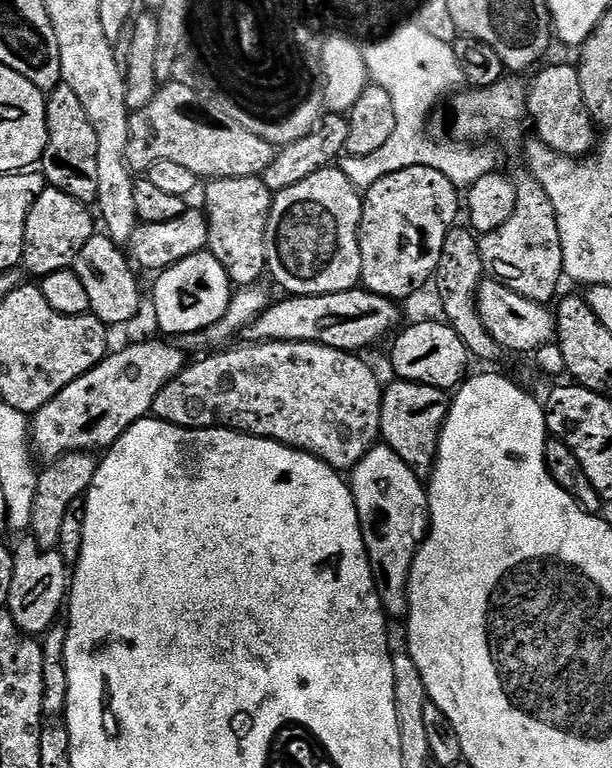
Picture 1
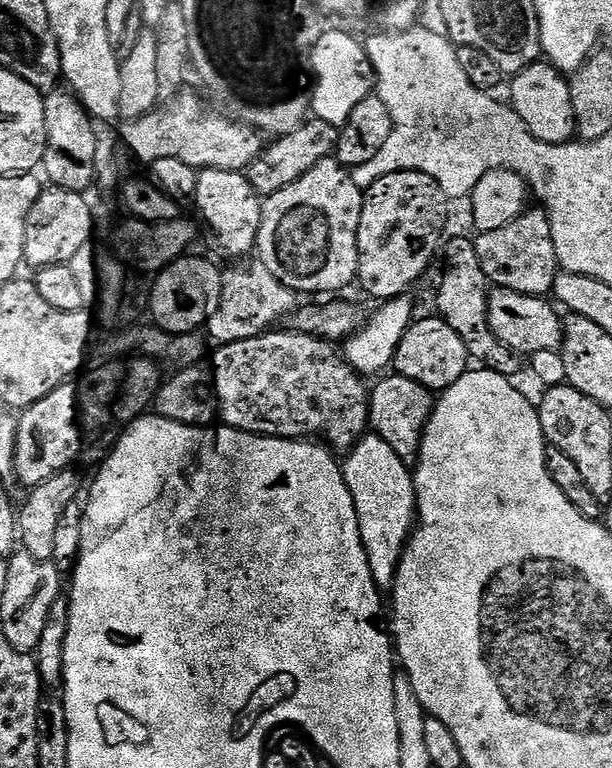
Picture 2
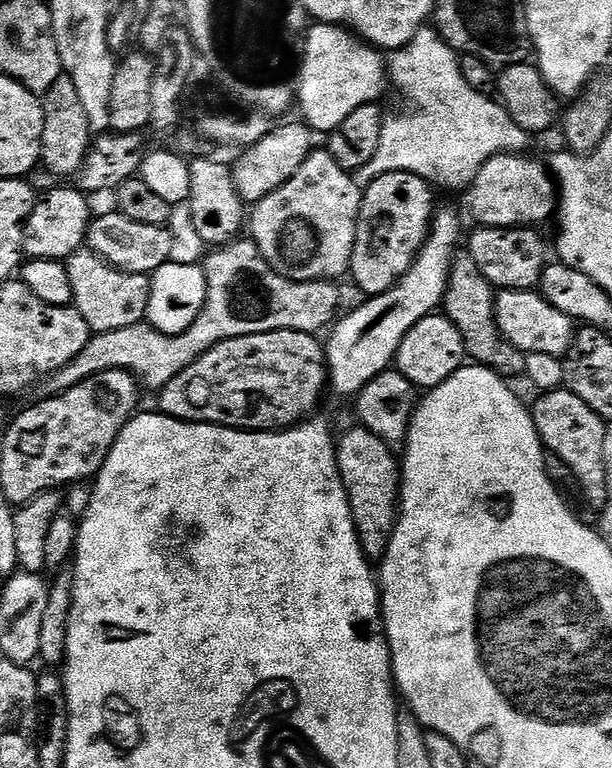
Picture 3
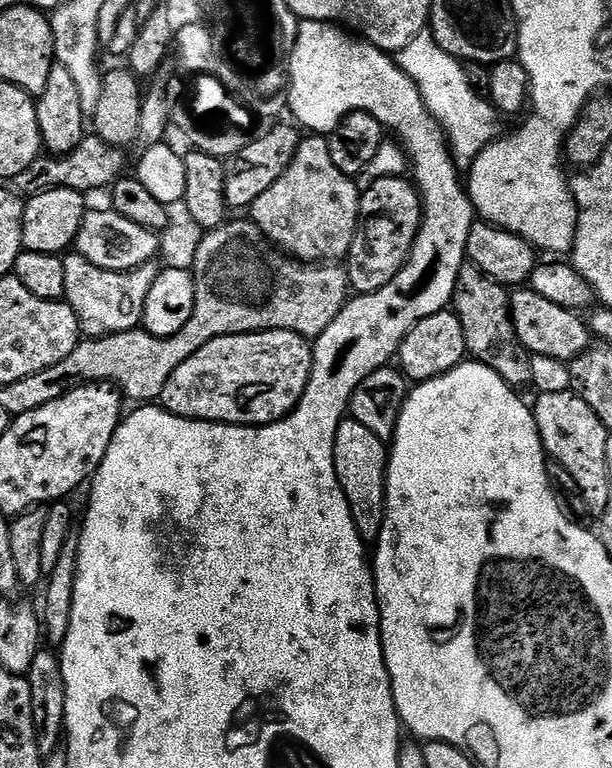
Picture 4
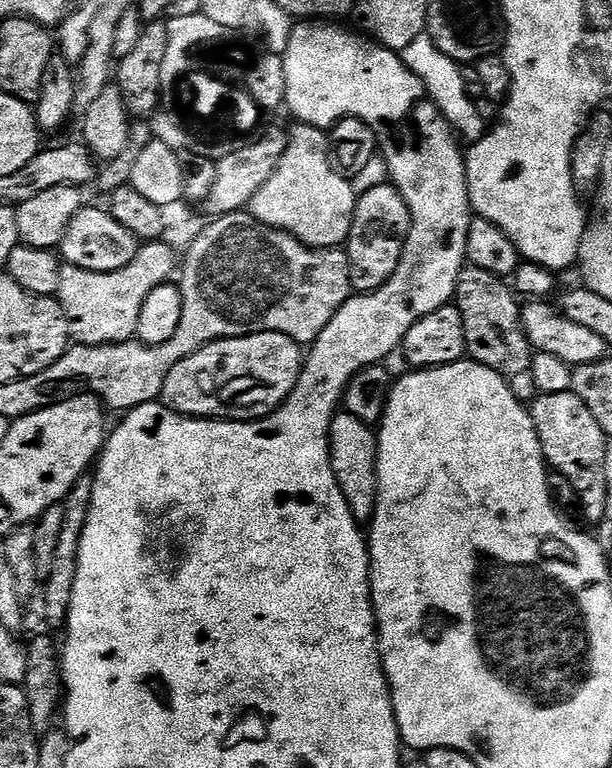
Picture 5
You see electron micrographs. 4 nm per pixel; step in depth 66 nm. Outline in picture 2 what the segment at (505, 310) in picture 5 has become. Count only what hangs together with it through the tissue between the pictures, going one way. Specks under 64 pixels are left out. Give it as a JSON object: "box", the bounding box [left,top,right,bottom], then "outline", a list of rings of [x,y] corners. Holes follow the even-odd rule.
{"box":[436,236,521,378],"outline":[[[452,236],[447,237],[446,243],[442,248],[442,260],[444,256],[444,273],[440,276],[440,285],[436,288],[436,308],[439,319],[444,320],[450,330],[454,330],[454,334],[458,334],[458,338],[462,338],[462,346],[466,346],[469,357],[473,361],[476,360],[481,369],[497,372],[509,378],[516,378],[520,372],[521,357],[510,350],[510,346],[506,346],[498,338],[498,334],[494,334],[494,330],[488,321],[488,294],[490,285],[486,274],[482,270],[482,262],[478,262],[478,250],[476,249],[475,239],[468,236]]]}

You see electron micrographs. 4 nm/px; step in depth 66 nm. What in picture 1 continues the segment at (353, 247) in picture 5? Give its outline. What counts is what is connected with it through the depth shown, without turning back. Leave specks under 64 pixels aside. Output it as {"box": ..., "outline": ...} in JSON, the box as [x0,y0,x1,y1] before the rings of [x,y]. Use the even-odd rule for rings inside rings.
{"box":[360,166,462,302],"outline":[[[410,166],[394,174],[386,174],[374,182],[362,196],[364,209],[360,219],[360,253],[362,254],[362,274],[360,279],[367,291],[385,296],[393,302],[401,302],[412,296],[424,283],[431,281],[442,258],[442,242],[446,234],[457,223],[456,215],[462,212],[462,196],[446,178],[430,166]]]}

